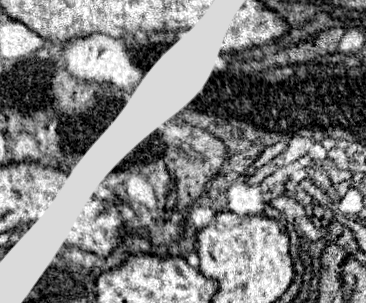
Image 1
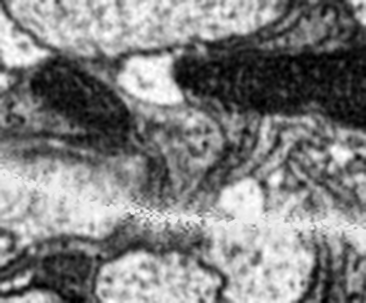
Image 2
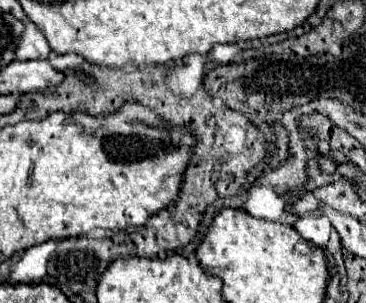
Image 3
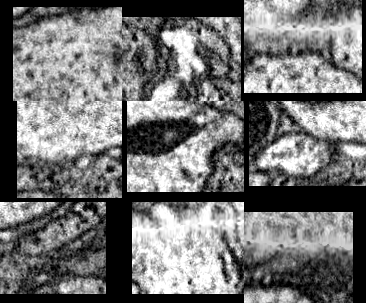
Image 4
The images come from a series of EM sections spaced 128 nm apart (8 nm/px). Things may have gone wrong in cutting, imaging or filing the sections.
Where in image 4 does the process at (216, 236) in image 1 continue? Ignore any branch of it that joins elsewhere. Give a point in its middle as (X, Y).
(189, 281)

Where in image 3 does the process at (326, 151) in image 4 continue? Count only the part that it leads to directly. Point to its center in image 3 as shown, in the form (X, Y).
(19, 78)

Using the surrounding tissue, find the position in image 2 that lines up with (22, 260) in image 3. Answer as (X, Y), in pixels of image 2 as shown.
(32, 261)

